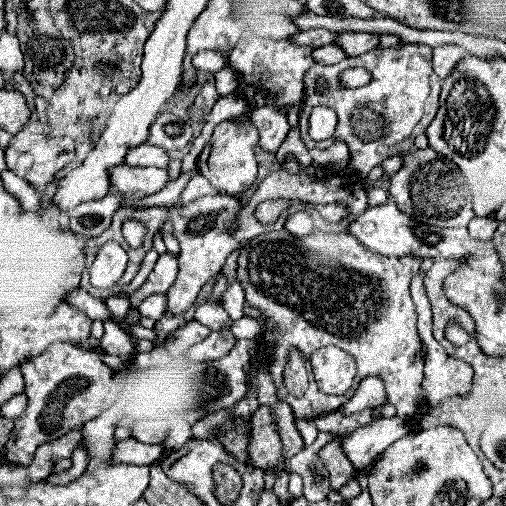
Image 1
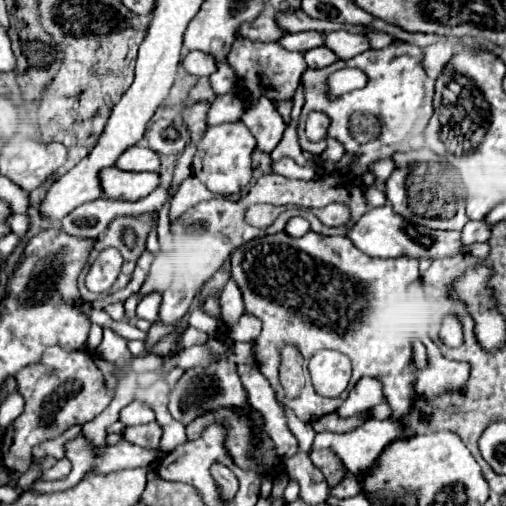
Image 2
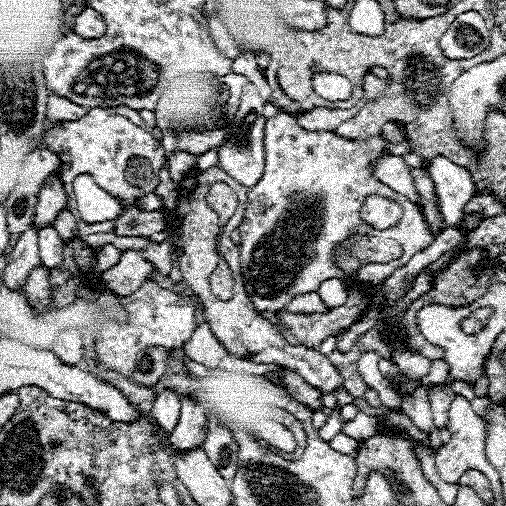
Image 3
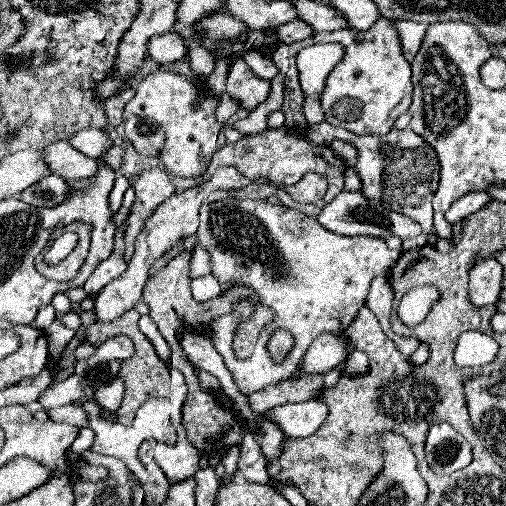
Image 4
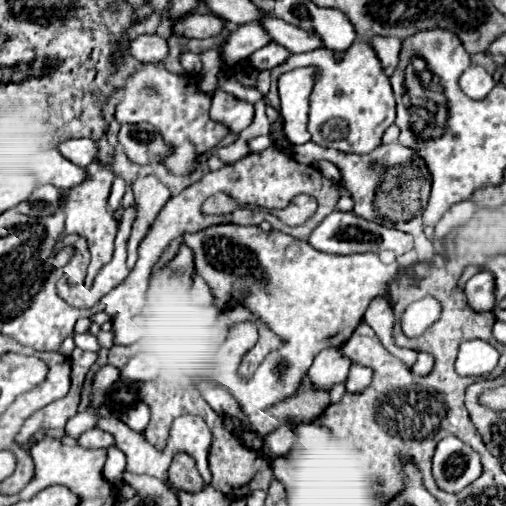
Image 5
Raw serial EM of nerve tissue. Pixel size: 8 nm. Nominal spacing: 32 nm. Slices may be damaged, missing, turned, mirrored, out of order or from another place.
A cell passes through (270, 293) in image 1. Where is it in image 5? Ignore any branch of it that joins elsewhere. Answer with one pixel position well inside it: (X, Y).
(312, 301)

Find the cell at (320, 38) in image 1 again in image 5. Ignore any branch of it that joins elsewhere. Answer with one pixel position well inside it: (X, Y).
(247, 40)

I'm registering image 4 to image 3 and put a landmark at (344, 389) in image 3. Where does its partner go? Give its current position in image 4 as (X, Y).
(99, 321)

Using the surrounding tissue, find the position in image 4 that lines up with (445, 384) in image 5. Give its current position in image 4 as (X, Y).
(442, 371)

